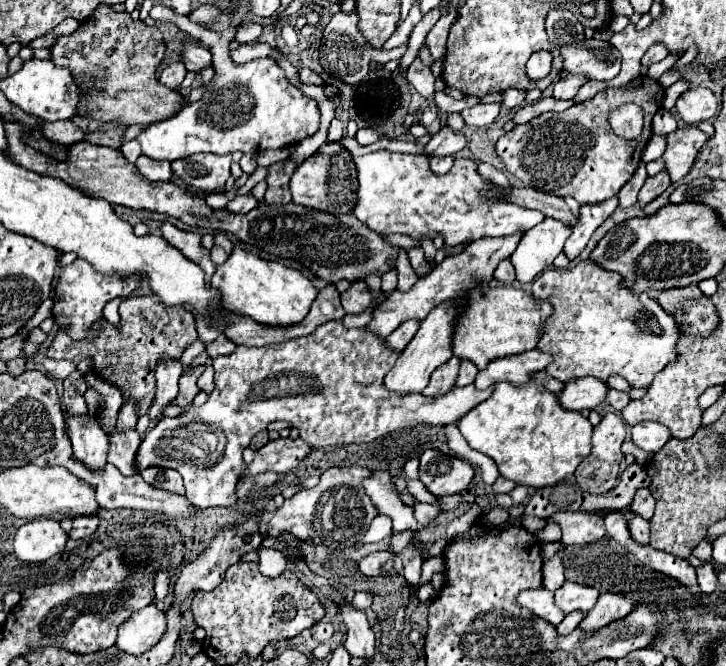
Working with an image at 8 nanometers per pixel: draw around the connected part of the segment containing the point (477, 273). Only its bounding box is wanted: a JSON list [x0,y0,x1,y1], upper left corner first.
[366,232,522,338]

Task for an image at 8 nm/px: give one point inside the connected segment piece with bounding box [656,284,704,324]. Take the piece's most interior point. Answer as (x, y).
(672, 301)

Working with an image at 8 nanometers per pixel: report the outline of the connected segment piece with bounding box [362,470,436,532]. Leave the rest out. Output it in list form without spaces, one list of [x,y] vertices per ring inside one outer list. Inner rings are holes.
[[[374,470],[368,478],[362,480],[362,486],[366,494],[372,498],[378,514],[388,516],[394,522],[394,532],[402,530],[414,530],[420,532],[424,528],[434,528],[436,520],[428,520],[426,526],[422,526],[414,516],[414,506],[402,502],[402,492],[396,488],[390,470]]]

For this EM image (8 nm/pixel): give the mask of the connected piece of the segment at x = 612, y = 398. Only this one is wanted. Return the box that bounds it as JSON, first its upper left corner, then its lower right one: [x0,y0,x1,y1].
[606,388,630,410]

